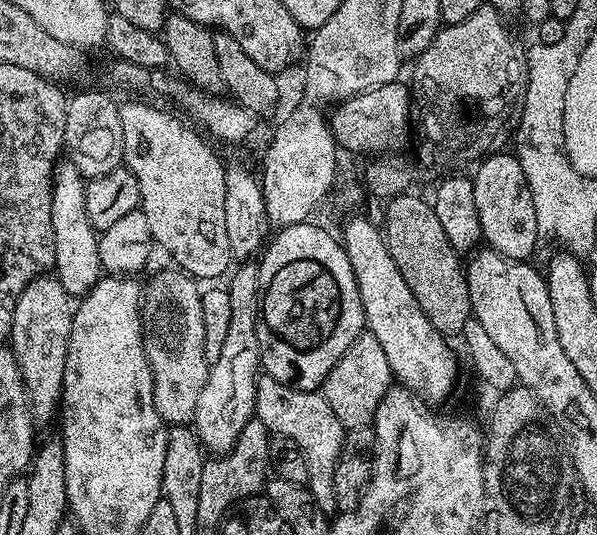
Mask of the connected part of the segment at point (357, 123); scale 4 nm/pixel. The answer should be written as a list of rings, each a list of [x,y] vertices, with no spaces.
[[[392,83],[389,85],[378,85],[376,89],[370,89],[364,93],[358,93],[356,97],[350,97],[342,102],[334,110],[335,114],[330,114],[329,124],[331,134],[335,137],[340,146],[343,145],[351,153],[375,153],[371,155],[387,155],[390,149],[399,149],[407,141],[407,101],[409,105],[409,89],[406,84]]]

